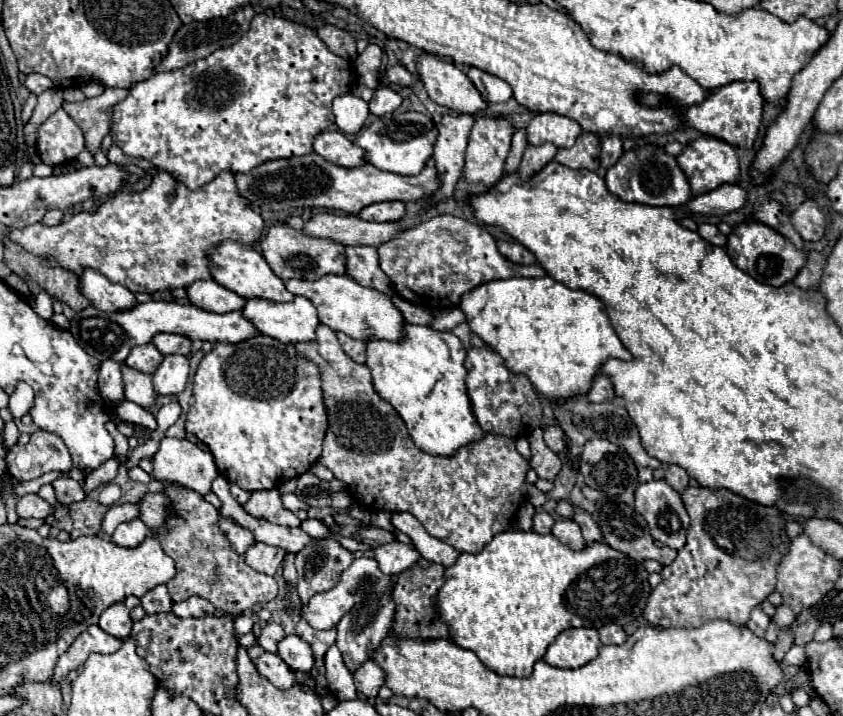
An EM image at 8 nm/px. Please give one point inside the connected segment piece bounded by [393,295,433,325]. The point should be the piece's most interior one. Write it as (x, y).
(414, 314)

